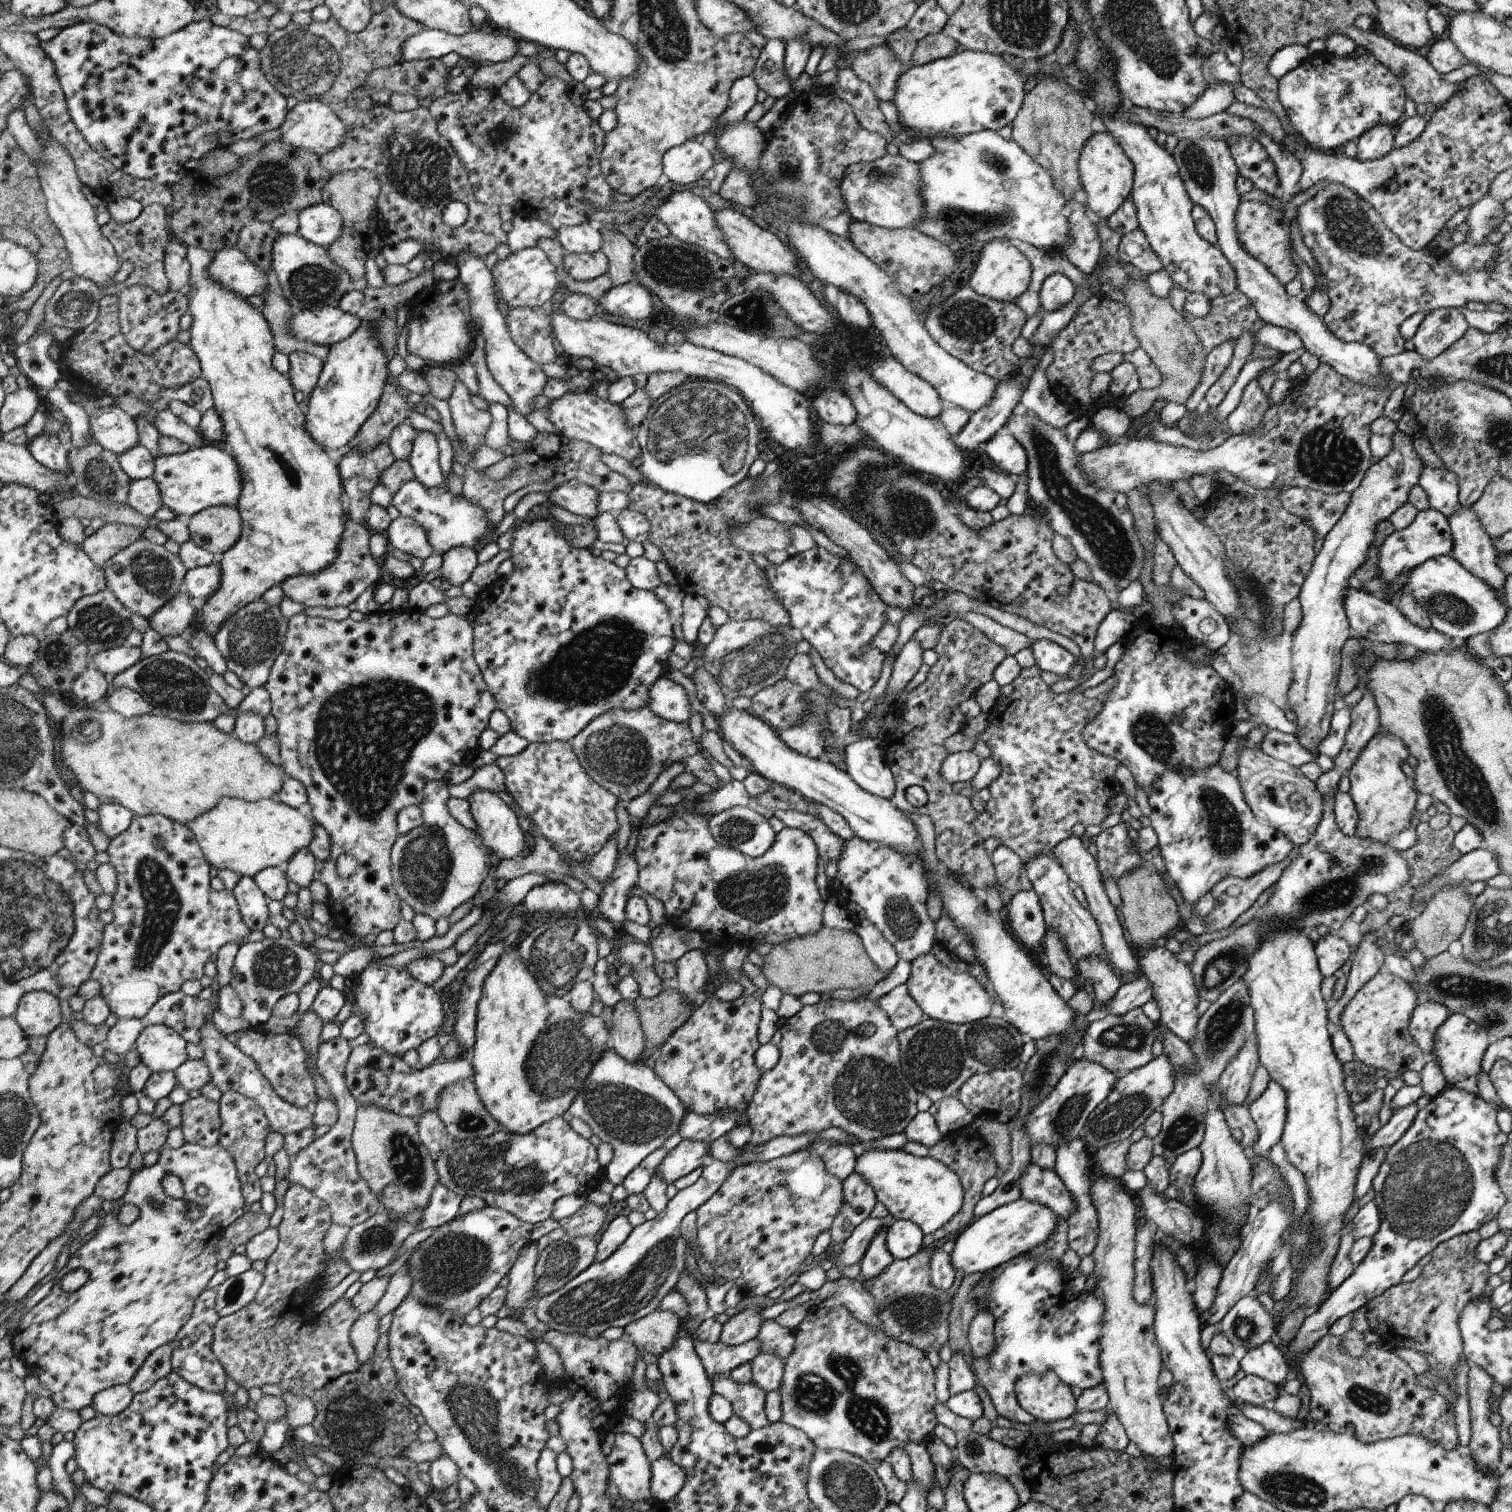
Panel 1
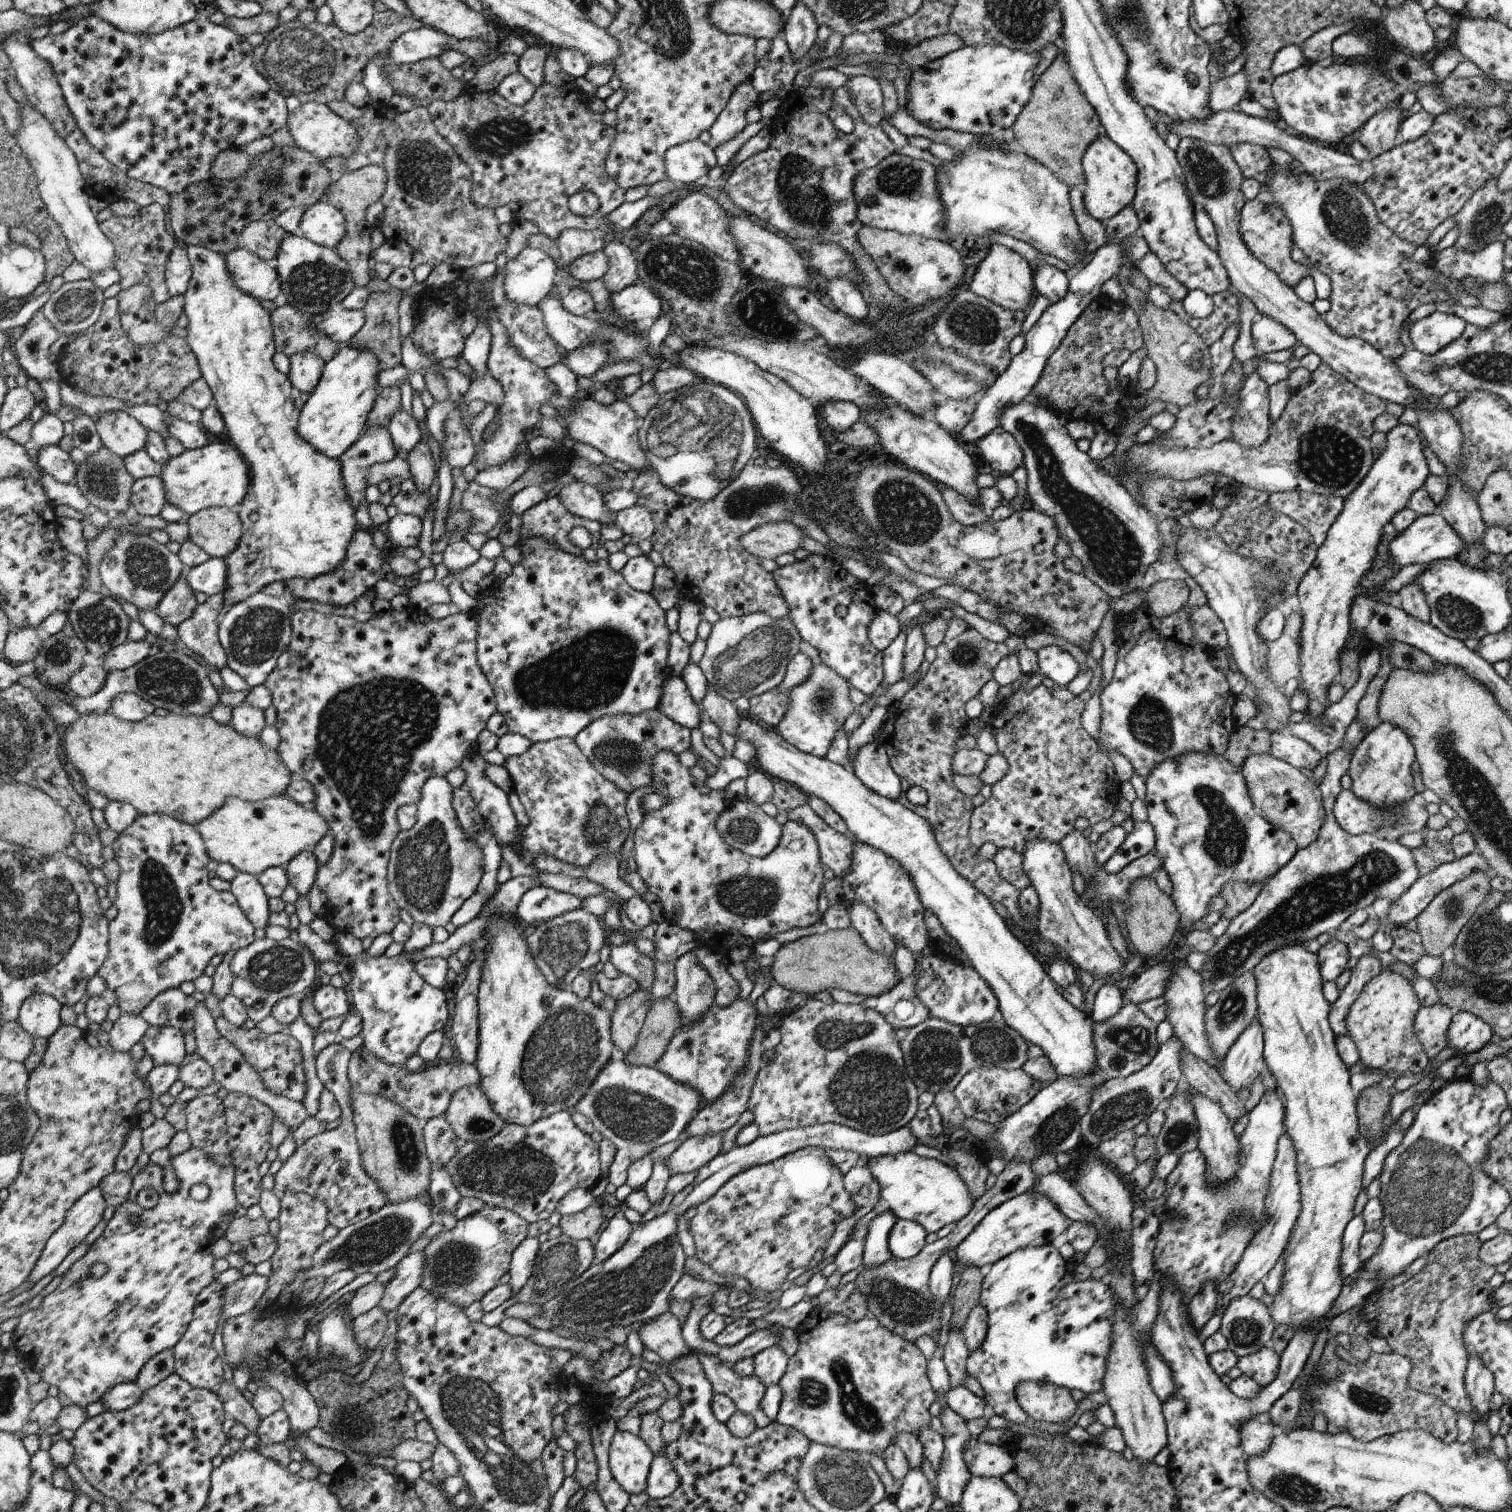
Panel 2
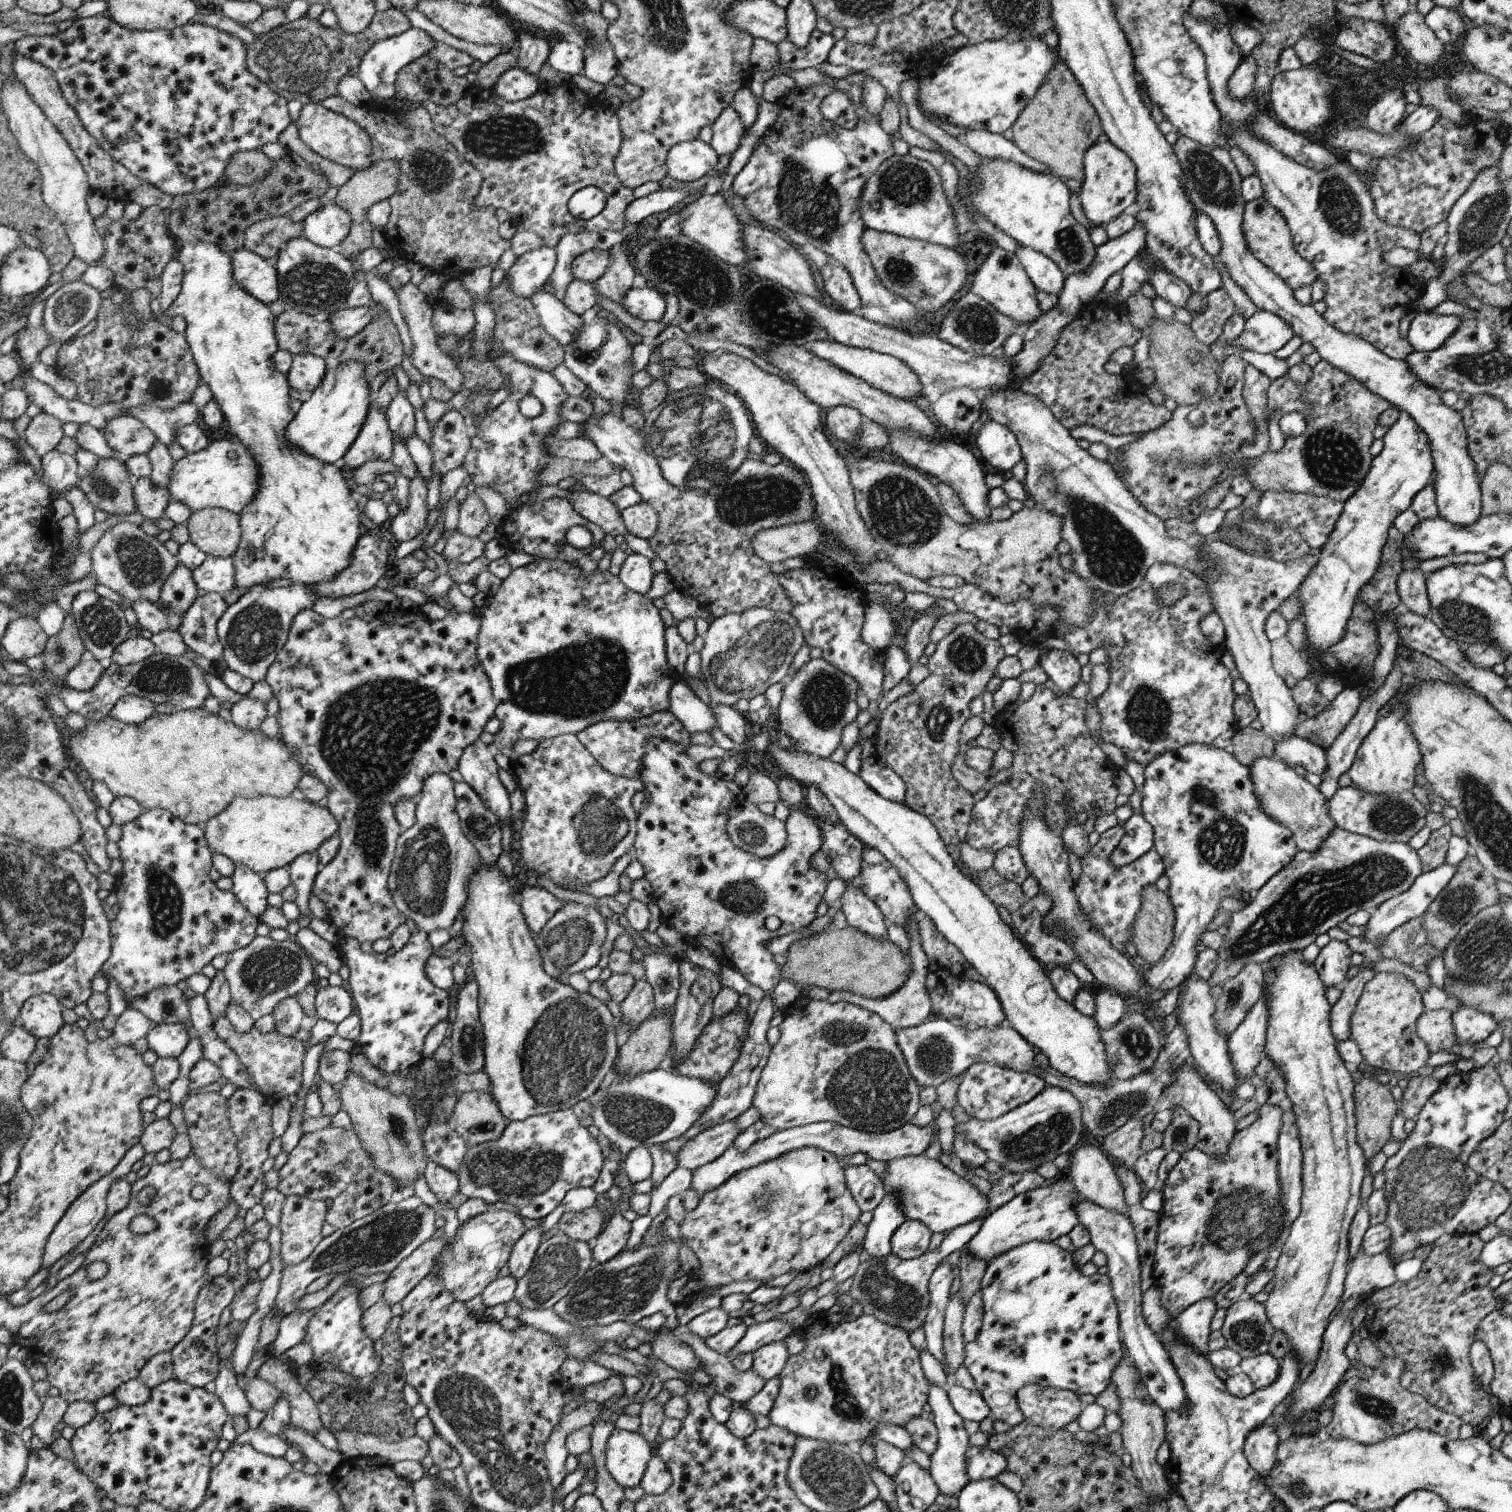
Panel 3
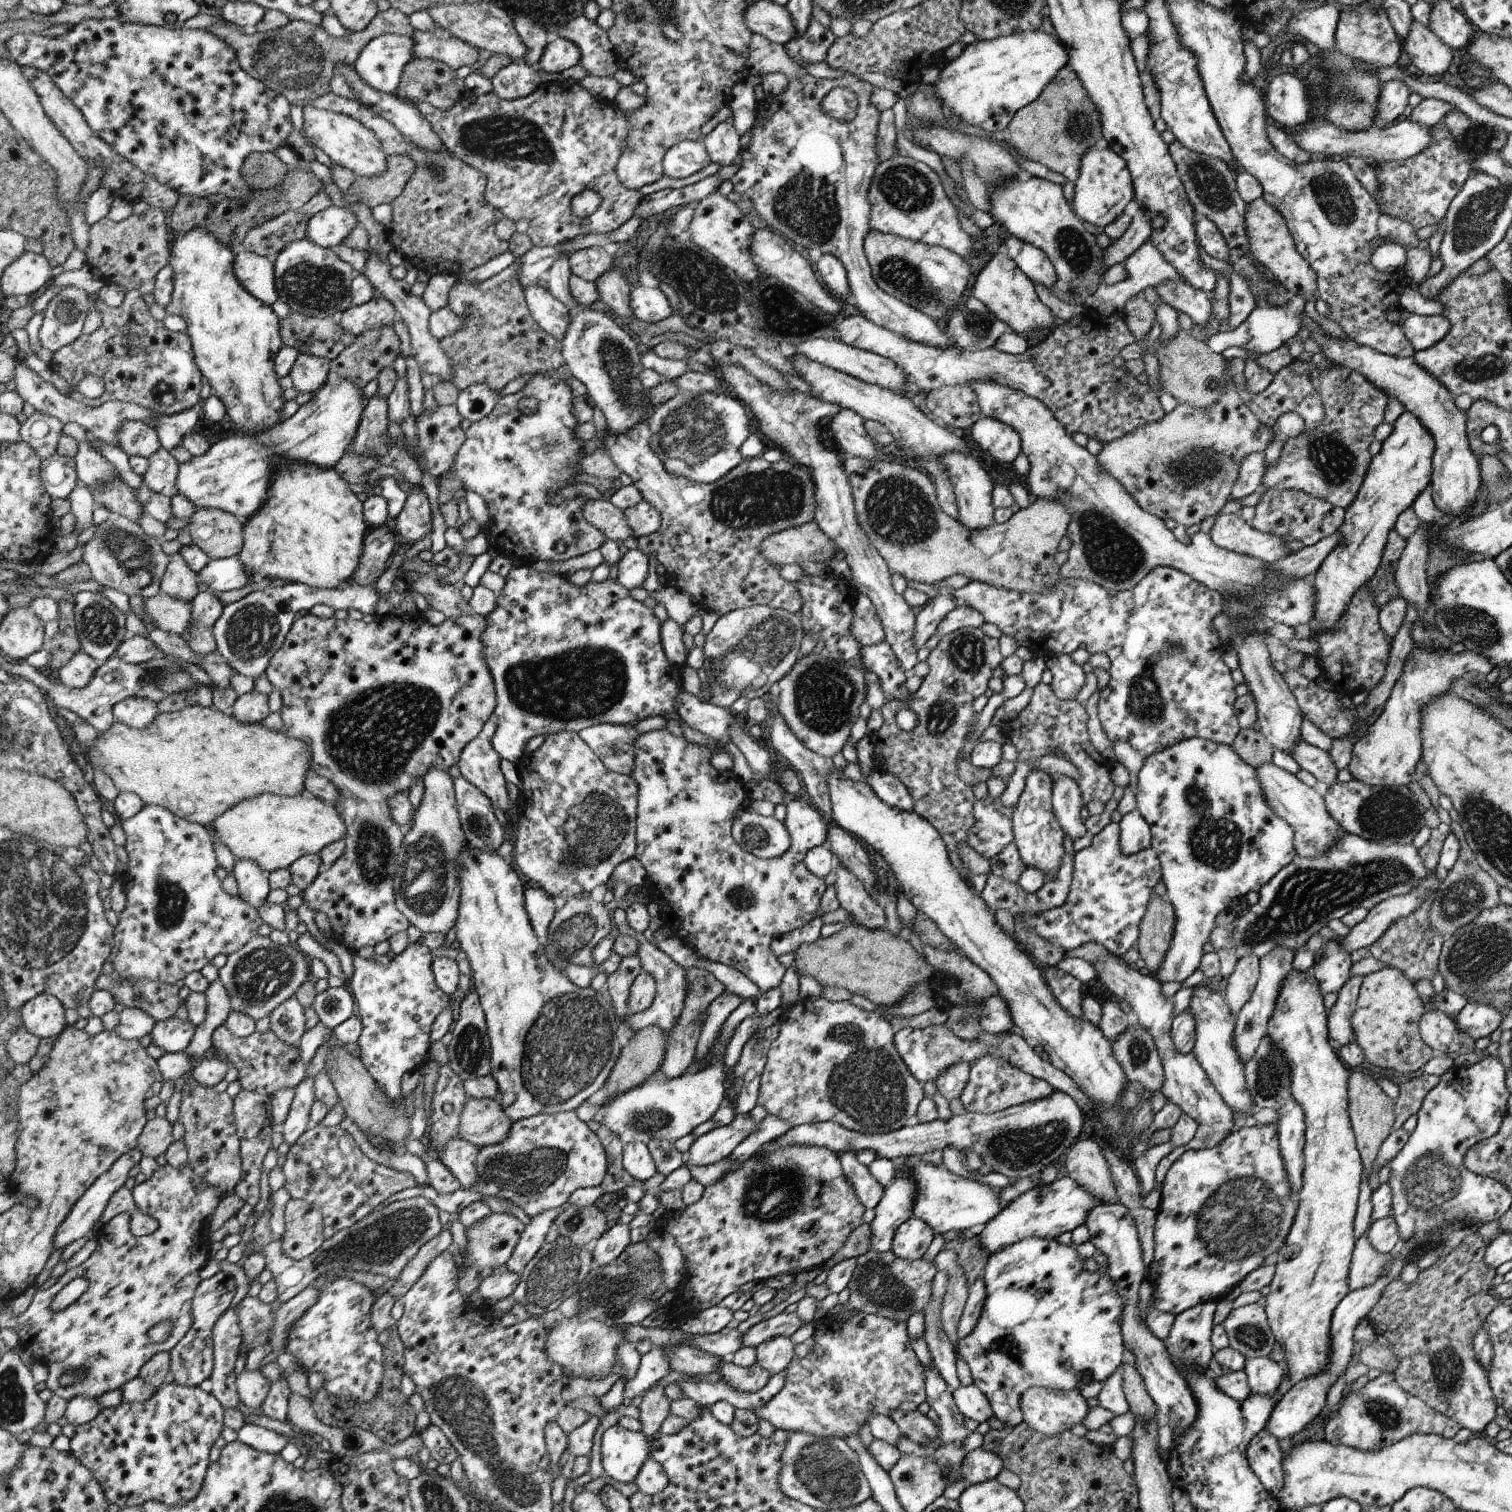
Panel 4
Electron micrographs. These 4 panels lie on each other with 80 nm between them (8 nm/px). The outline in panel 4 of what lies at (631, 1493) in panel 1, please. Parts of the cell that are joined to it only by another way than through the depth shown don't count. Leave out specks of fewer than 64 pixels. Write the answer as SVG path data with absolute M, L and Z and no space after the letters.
M616 1424L608 1428L600 1440L604 1474L626 1484L639 1476L650 1456L648 1438L640 1431L631 1431Z

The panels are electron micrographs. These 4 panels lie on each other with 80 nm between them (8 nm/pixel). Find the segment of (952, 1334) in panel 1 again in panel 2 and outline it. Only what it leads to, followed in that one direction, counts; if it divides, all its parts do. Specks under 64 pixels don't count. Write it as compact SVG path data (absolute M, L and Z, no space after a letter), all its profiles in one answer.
M964 1266L964 1272L954 1285L955 1296L952 1300L953 1313L950 1319L952 1329L963 1330L970 1311L979 1304L981 1284L988 1271L988 1268Z

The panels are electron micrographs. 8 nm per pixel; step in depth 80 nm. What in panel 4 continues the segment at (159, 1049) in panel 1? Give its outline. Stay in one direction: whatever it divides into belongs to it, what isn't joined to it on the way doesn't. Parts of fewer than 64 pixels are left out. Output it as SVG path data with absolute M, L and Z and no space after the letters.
M178 1017L158 1021L150 1036L151 1043L162 1048L165 1053L179 1053L186 1050L195 1036L195 1028L190 1021L183 1022Z

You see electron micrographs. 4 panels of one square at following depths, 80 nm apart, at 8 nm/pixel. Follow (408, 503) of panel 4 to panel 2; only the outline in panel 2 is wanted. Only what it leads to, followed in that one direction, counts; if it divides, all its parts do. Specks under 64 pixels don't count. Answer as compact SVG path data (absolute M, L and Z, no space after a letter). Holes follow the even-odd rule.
M420 439L417 445L407 454L411 479L415 482L419 491L428 491L438 471L434 465L432 450L424 439ZM398 512L387 522L384 531L394 546L400 548L418 546L420 532L422 532L422 519L416 515Z

